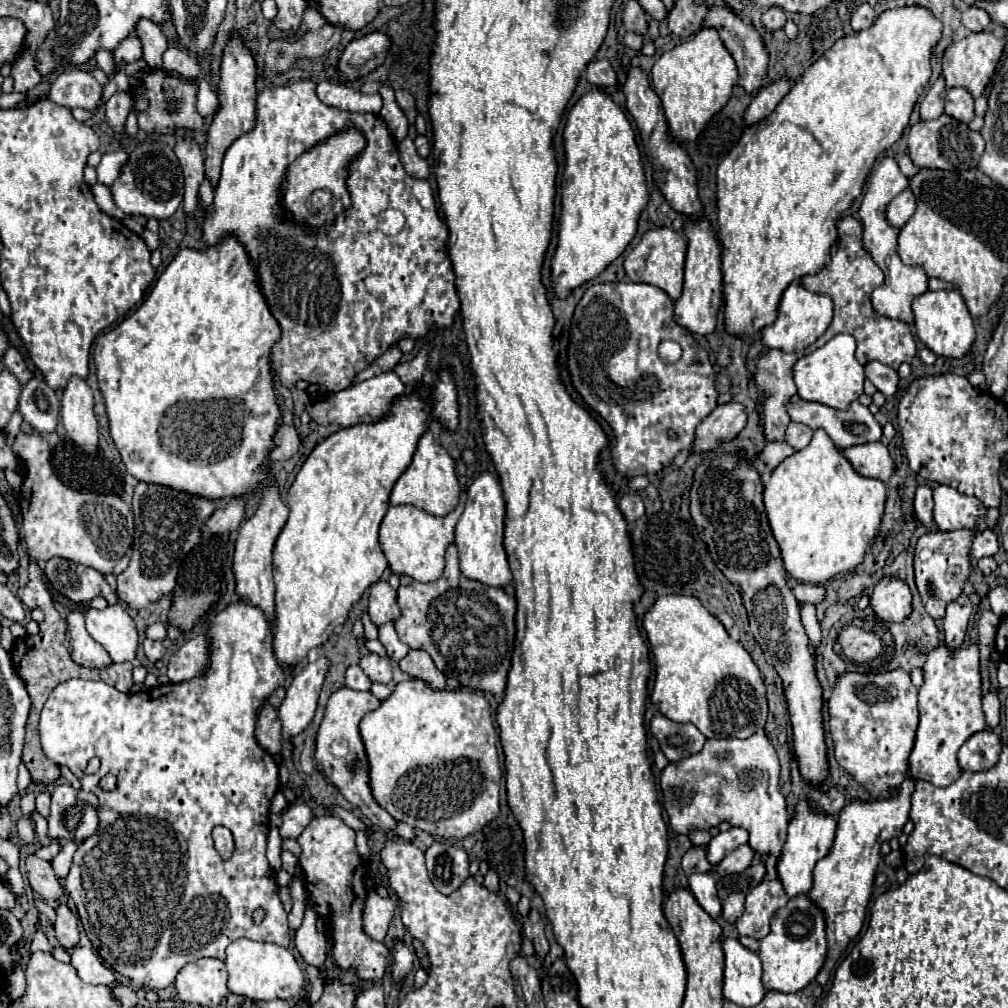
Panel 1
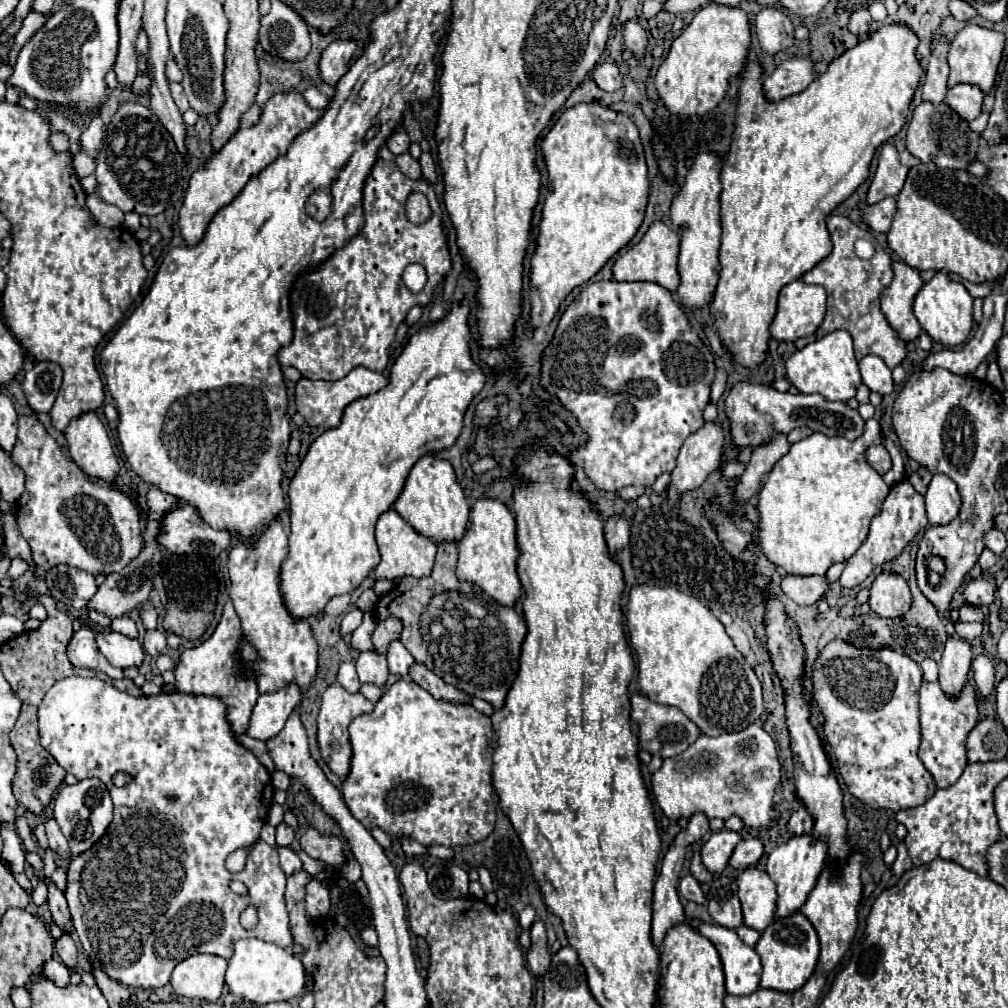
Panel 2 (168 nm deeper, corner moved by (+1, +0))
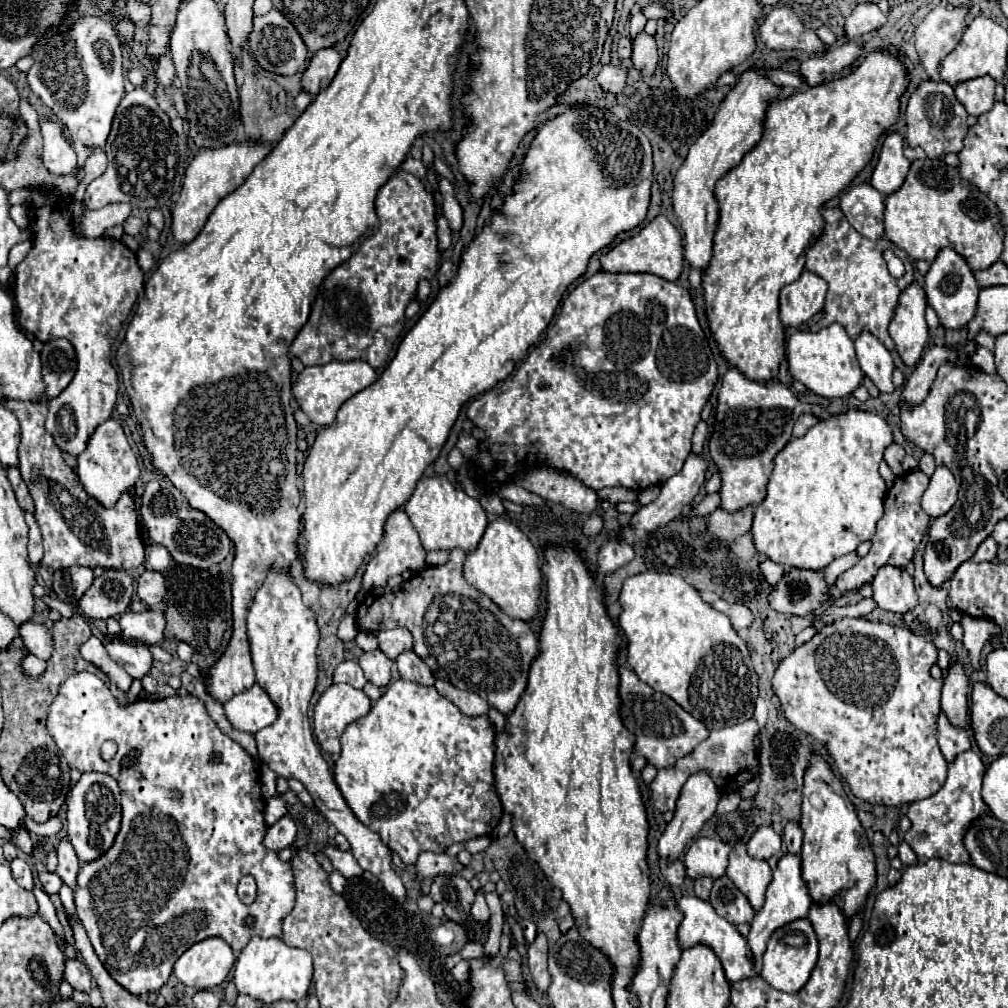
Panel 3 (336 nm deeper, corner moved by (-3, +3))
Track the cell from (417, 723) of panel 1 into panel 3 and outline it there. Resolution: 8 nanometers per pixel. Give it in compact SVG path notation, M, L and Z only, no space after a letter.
M399 679L399 681L395 681L393 685L387 687L387 691L381 695L381 699L373 705L373 709L371 709L365 717L353 721L353 723L345 729L345 733L341 735L341 755L339 755L337 763L335 763L333 775L335 775L335 783L339 785L339 789L341 789L343 797L345 797L345 801L347 801L347 805L351 807L351 811L355 813L355 817L357 817L363 825L367 825L371 831L379 833L379 837L383 839L383 843L385 843L391 851L399 853L401 861L403 861L405 865L409 865L409 863L415 863L415 861L417 861L417 855L419 855L421 851L443 853L443 851L447 851L447 847L451 847L453 843L463 843L463 841L473 839L473 837L489 835L489 833L495 829L495 825L497 825L499 819L501 819L503 809L501 809L499 795L497 795L497 791L495 791L493 759L495 759L495 727L491 725L491 721L489 721L487 715L467 717L467 715L463 715L451 701L447 701L445 697L441 697L435 687L423 687L423 685L417 685L417 683L413 683L413 681Z

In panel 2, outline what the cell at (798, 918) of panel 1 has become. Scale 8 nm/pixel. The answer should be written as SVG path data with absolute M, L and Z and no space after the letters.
M793 914L783 920L775 920L761 932L761 940L755 944L755 950L761 958L763 974L761 974L761 988L771 988L779 992L795 992L799 990L815 970L819 960L819 938L811 922L801 914Z

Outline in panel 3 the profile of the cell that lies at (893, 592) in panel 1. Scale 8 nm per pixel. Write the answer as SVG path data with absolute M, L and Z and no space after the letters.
M885 565L873 579L873 601L877 607L893 613L907 613L917 605L913 577L899 567Z

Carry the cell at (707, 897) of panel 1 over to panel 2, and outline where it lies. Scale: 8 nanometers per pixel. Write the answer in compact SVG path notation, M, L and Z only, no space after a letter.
M691 874L683 876L683 880L679 880L679 892L683 894L683 898L687 898L691 902L697 902L697 904L705 902L705 894L701 892L701 884Z

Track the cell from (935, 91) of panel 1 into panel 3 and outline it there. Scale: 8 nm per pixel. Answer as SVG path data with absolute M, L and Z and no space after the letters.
M967 5L957 9L935 7L915 29L915 47L931 81L941 81L939 65L957 47L965 31Z

